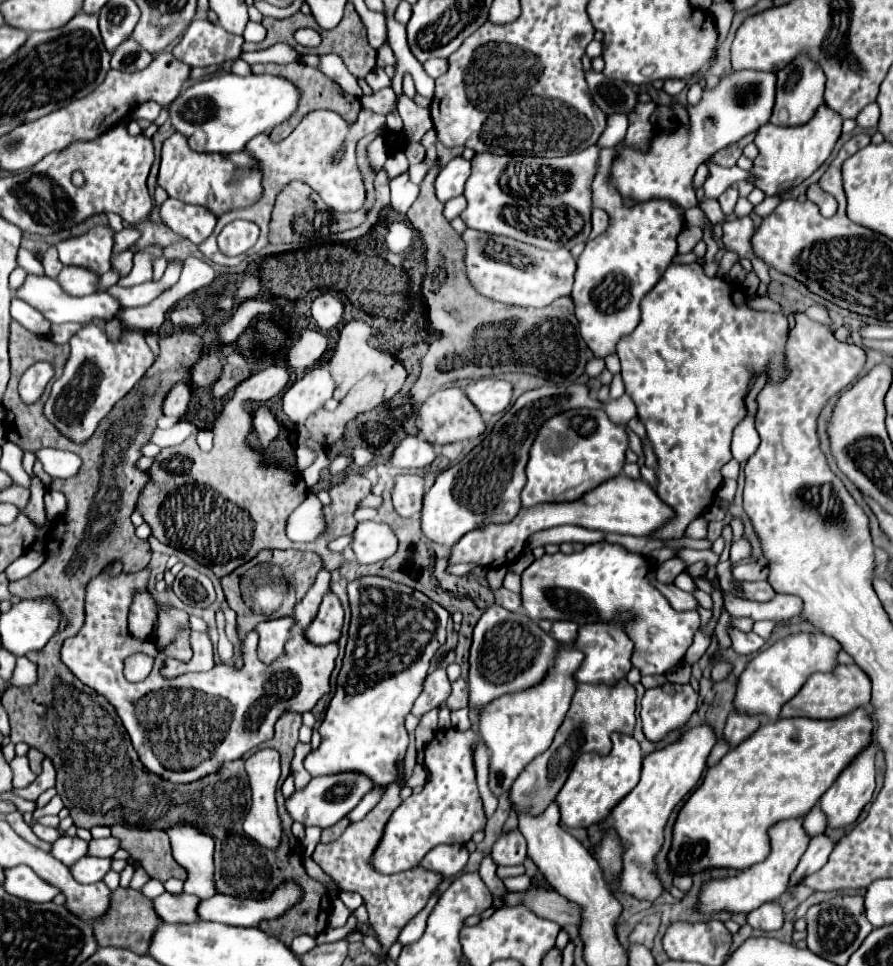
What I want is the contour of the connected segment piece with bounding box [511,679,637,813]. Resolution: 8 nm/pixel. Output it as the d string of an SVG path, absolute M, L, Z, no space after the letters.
M627 679L617 681L615 685L589 685L579 683L579 687L573 693L571 707L557 729L557 735L547 751L537 755L517 777L517 781L511 787L511 803L517 811L531 811L541 813L549 801L559 793L563 787L569 769L579 759L581 753L597 751L601 755L607 755L611 751L611 733L627 733L631 735L635 729L635 689L627 683Z

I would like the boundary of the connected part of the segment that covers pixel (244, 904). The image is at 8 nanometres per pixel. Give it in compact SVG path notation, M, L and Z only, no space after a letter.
M285 883L267 899L241 899L235 895L213 895L199 901L197 915L203 921L219 921L237 927L255 927L263 919L277 919L297 903L301 891L295 883Z

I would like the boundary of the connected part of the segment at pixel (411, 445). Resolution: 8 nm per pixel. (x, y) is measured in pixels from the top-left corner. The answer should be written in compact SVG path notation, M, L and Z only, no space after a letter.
M409 435L397 443L397 447L391 453L389 465L401 467L401 469L413 469L413 467L427 467L435 459L435 449L431 443L425 443L419 435Z

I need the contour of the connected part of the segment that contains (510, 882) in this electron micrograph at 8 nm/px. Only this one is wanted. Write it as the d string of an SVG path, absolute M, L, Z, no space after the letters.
M521 875L521 877L505 877L503 883L505 883L505 887L507 887L509 891L515 893L515 891L525 891L525 889L529 887L531 879L529 879L527 875Z

